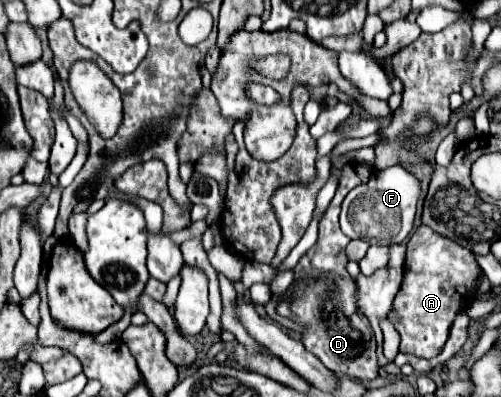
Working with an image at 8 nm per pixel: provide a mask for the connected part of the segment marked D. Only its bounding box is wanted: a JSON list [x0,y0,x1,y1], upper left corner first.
[278,165,378,381]

